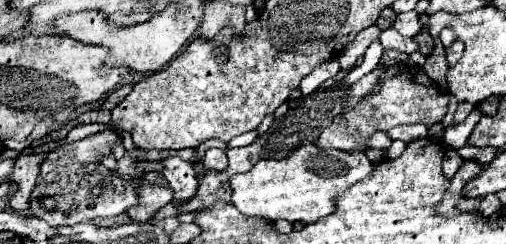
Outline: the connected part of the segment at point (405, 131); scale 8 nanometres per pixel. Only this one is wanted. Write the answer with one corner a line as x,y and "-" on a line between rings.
399,126
395,130
389,130
387,132
393,140
403,140
403,142
413,142
413,140
419,140
419,138
427,138
427,126

